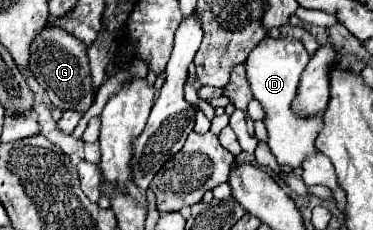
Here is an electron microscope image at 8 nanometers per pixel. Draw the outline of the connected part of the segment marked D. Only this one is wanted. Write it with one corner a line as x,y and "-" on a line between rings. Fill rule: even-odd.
265,38
255,46
255,50
249,54
249,58
245,62
247,80
251,84
253,96
261,102
261,106
265,110
263,122
267,128
267,146
279,166
301,168
309,156
319,154
319,150
315,148
315,138
319,136
319,130
323,130
323,114
299,116
291,108
291,102
295,100
295,94
299,88
301,72
305,70
309,58
311,56
307,54
307,50
303,48
303,44
299,40

